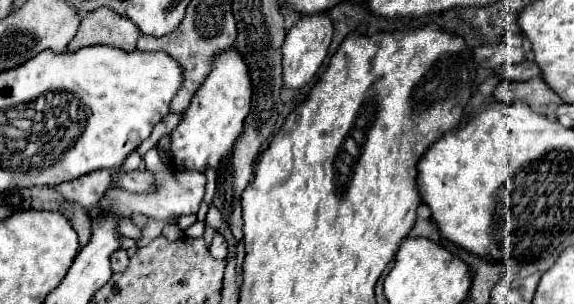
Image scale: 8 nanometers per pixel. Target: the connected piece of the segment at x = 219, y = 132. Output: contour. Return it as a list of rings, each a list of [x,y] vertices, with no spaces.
[[[234,48],[228,52],[222,52],[212,66],[210,76],[204,80],[196,96],[192,98],[190,106],[184,110],[180,124],[170,134],[170,154],[172,154],[172,168],[174,170],[198,170],[204,172],[206,168],[220,166],[222,158],[226,158],[228,152],[234,150],[236,138],[240,138],[240,130],[244,130],[244,118],[250,110],[250,98],[252,98],[252,84],[248,78],[248,68],[244,66],[244,58],[236,54]]]

